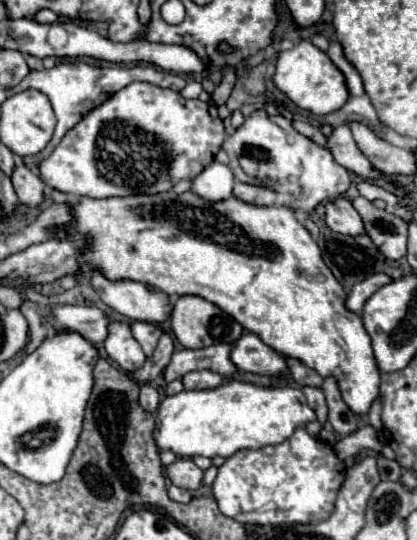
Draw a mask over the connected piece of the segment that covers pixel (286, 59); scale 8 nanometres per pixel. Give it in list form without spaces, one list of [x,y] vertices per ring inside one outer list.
[[[301,41],[293,49],[279,53],[273,81],[277,89],[281,89],[297,107],[311,111],[313,115],[329,115],[339,111],[349,99],[349,89],[343,73],[331,63],[327,53],[315,47],[311,41]]]

